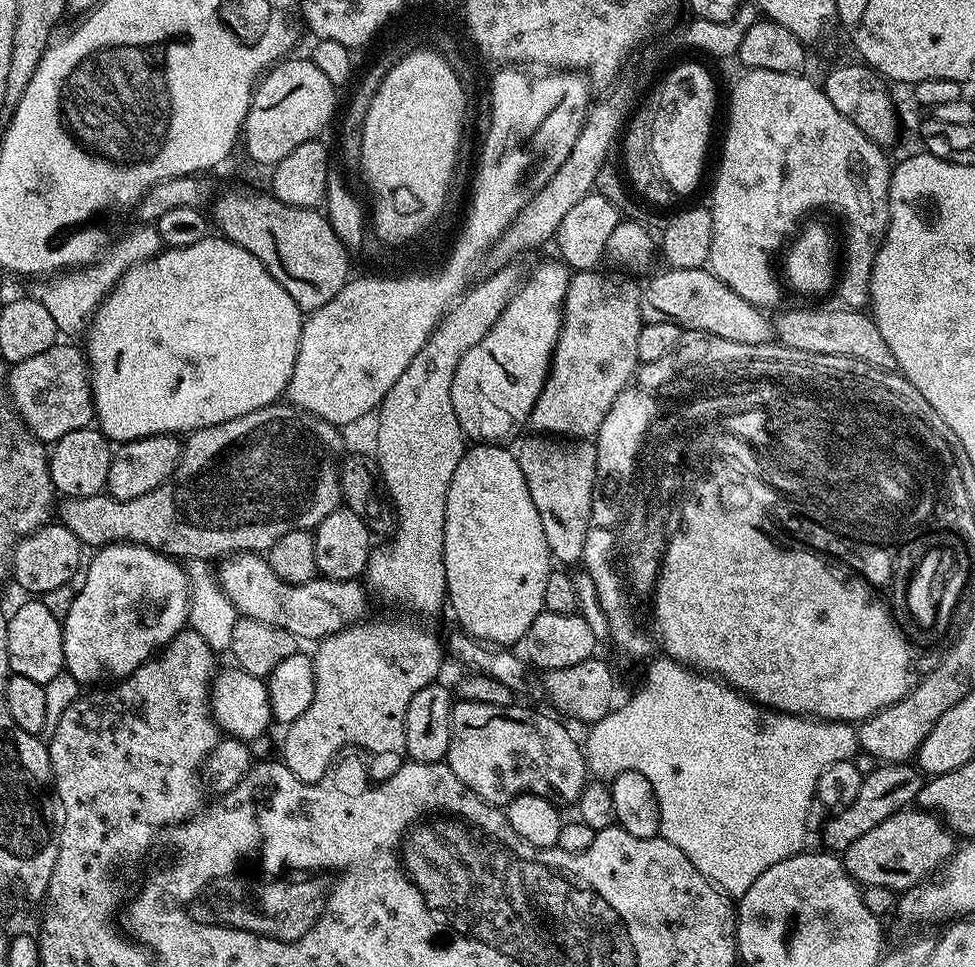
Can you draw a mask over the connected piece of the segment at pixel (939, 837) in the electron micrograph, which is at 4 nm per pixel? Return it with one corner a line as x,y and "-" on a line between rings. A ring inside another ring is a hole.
909,806
895,812
886,822
878,822
842,854
844,869
864,888
886,886
903,894
915,884
923,884
948,863
958,847
957,837
939,815

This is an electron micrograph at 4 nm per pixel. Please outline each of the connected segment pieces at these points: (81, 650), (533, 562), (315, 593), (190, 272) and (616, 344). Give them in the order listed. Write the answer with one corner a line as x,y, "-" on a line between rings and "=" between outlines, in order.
106,544
102,548
95,549
92,561
87,561
82,572
82,579
78,584
78,591
72,597
70,610
62,618
64,626
64,666
66,672
76,679
80,686
96,686
101,682
115,682
123,680
138,666
142,666
147,660
152,659
164,645
170,643
176,635
188,624
188,576
184,573
184,564
179,559
165,556
163,552
155,552
153,548
147,548
144,544
=
476,442
465,451
463,458
458,462
454,470
454,478
450,478
450,490
446,494
446,518
444,519
444,565
446,566
446,586
448,594
446,597
447,607
452,607
456,620
461,629
476,640
483,640
486,644
493,646
516,646
521,643
530,630
530,622
538,618
540,612
545,611
544,599
546,598
546,578
554,570
554,559
548,548
546,536
543,533
542,519
534,501
530,498
526,479
523,478
522,470
517,460
517,453
508,446
501,446
496,442
=
236,552
223,557
218,564
218,579
226,598
230,598
240,616
258,618
258,622
270,622
270,626
282,626
282,630
290,630
290,634
304,642
319,642
351,624
361,623
370,601
360,580
317,578
301,584
282,582
259,552
=
209,234
202,242
194,242
194,246
181,248
164,248
156,256
133,266
130,271
116,283
116,287
100,304
100,308
92,315
92,323
86,329
88,348
86,359
90,369
92,382
92,406
94,420
101,432
113,442
137,440
147,436
176,436
197,432
206,426
218,426
222,422
230,422
230,418
242,418
242,414
250,414
254,410
275,404
288,391
288,383
294,370
294,362
298,358
302,313
300,307
282,290
282,286
250,254
250,250
242,250
232,240
225,240
219,234
=
576,270
571,273
568,281
568,289
564,298
564,320
560,323
560,333
556,339
556,348
552,351
552,366
548,370
548,377
542,386
542,390
538,394
538,400
534,402
532,413
529,414
526,424
533,433
551,434
556,438
592,438
602,426
602,418
606,418
606,414
610,410
610,406
614,406
614,398
618,398
618,394
623,388
629,387
633,383
634,377
638,372
640,359
638,358
638,334
640,333
640,293
641,285
631,275
617,274
615,271
600,272
601,270

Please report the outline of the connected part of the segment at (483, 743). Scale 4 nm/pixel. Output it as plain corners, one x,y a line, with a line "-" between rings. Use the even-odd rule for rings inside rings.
460,700
452,705
452,733
446,763
448,769
468,787
470,792
481,796
488,804
507,806
522,792
533,792
547,796
553,801
580,799
584,785
590,779
588,761
584,758
581,741
572,737
572,732
564,724
559,724
544,712
532,708
519,708
513,702
506,706
490,706
486,702

